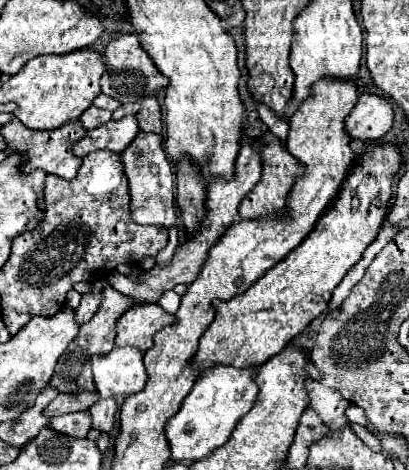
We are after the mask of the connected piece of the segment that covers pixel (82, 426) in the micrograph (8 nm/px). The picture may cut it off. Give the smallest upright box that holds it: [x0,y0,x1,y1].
[47,411,91,439]

